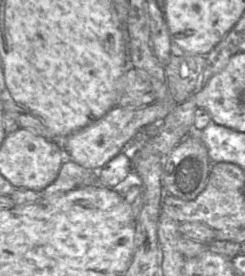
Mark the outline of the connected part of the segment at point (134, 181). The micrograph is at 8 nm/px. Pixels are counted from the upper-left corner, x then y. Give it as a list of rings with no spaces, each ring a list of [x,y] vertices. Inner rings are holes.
[[[124,149],[98,171],[97,183],[123,192],[124,185],[140,185],[140,180],[134,173],[131,170],[130,153]]]

